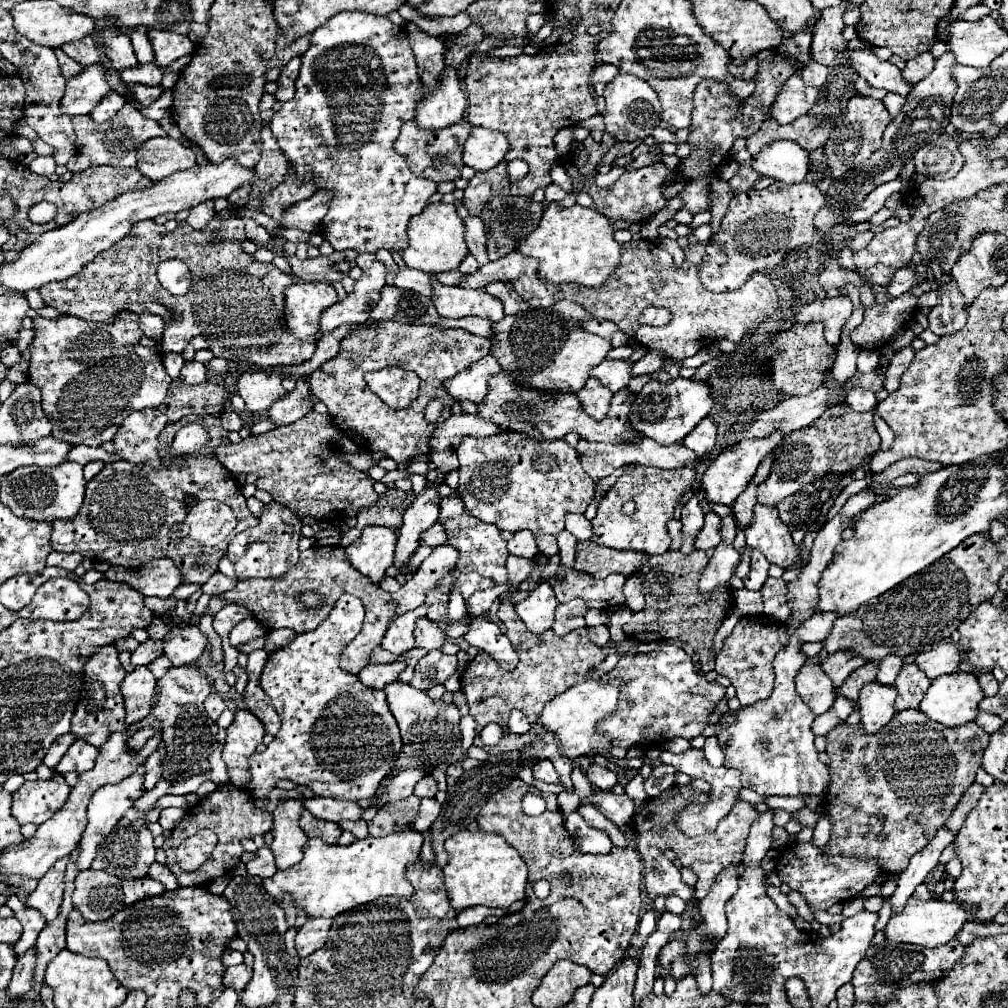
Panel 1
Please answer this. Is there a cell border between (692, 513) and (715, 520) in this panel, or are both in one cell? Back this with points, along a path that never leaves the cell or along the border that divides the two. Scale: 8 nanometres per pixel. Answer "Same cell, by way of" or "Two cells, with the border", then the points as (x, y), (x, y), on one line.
Two cells, with the border (695, 550), (695, 539), (698, 530), (700, 530), (702, 524), (704, 523), (704, 518), (706, 514)

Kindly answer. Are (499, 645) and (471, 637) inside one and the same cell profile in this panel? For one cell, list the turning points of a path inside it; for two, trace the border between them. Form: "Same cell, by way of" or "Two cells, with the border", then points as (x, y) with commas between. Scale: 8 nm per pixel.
Same cell, by way of (498, 647)

